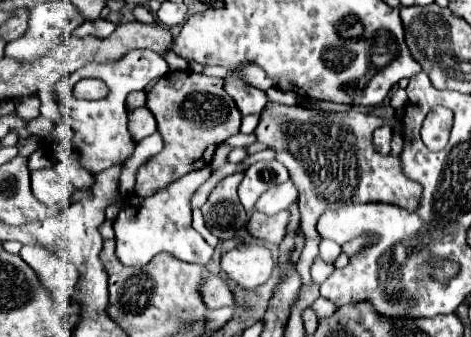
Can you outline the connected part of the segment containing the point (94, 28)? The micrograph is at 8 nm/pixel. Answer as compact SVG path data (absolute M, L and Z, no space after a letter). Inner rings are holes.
M95 19L95 21L85 21L79 31L75 31L73 35L75 37L87 37L87 35L93 35L93 37L99 37L99 39L105 39L109 37L113 31L115 31L115 23L111 21L105 21L105 19Z

